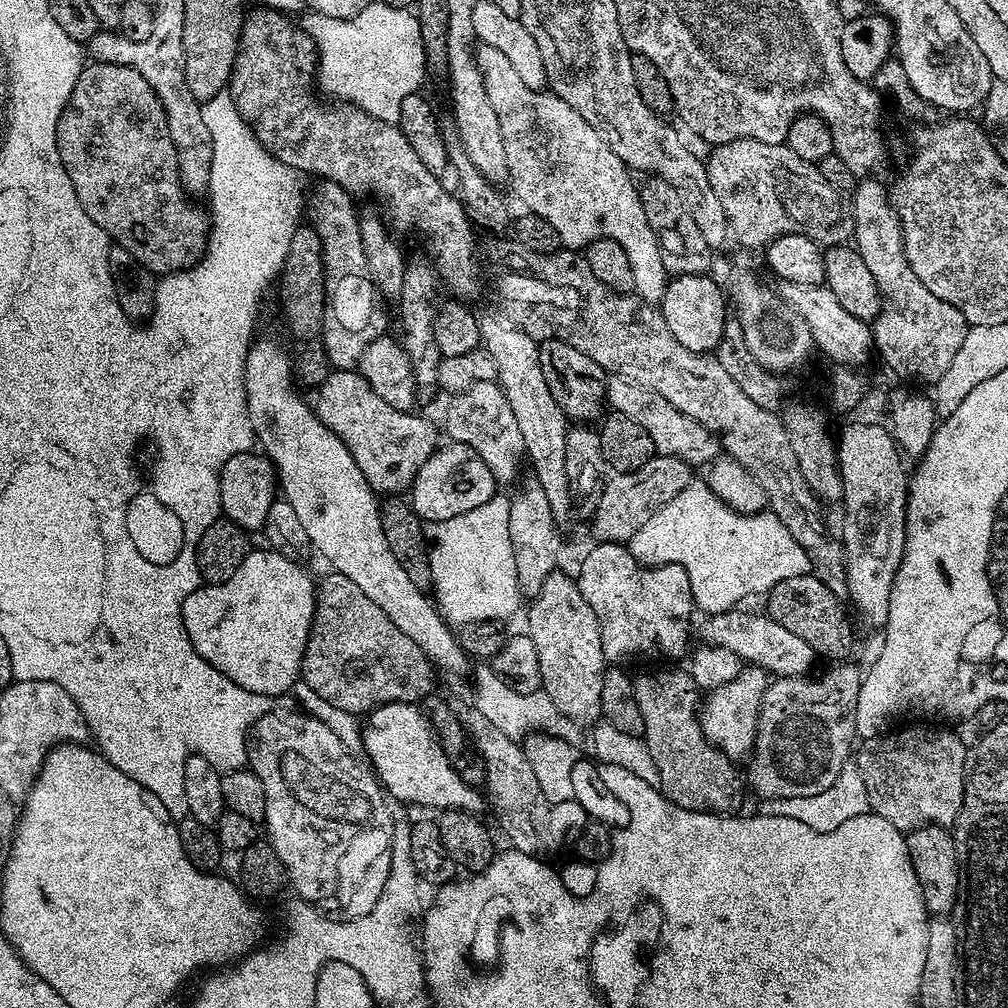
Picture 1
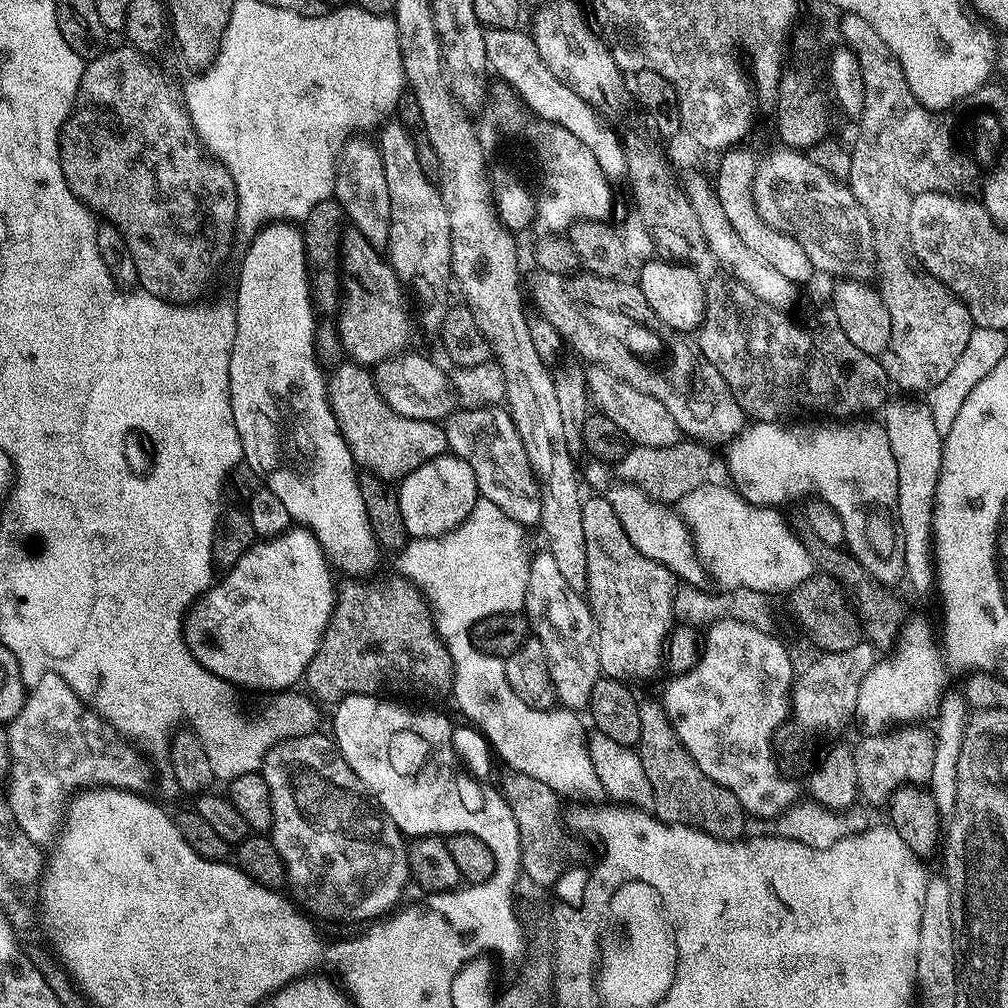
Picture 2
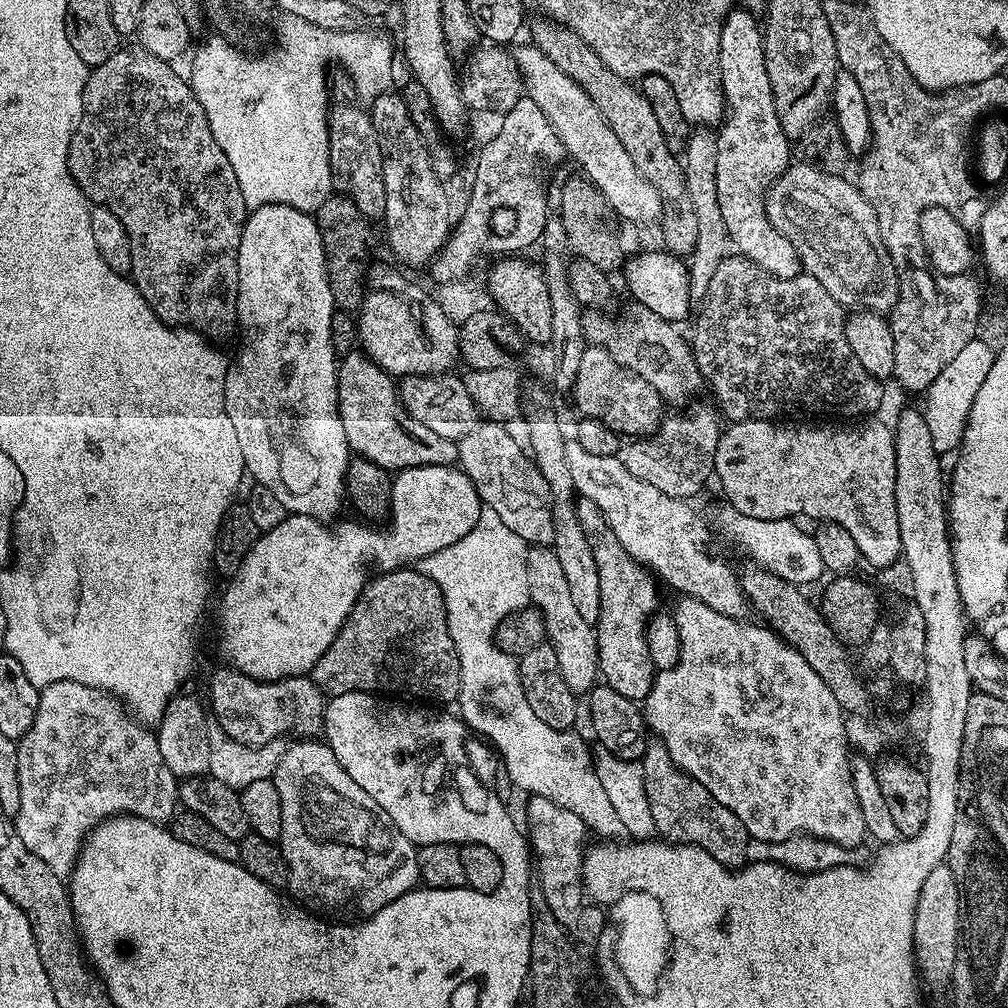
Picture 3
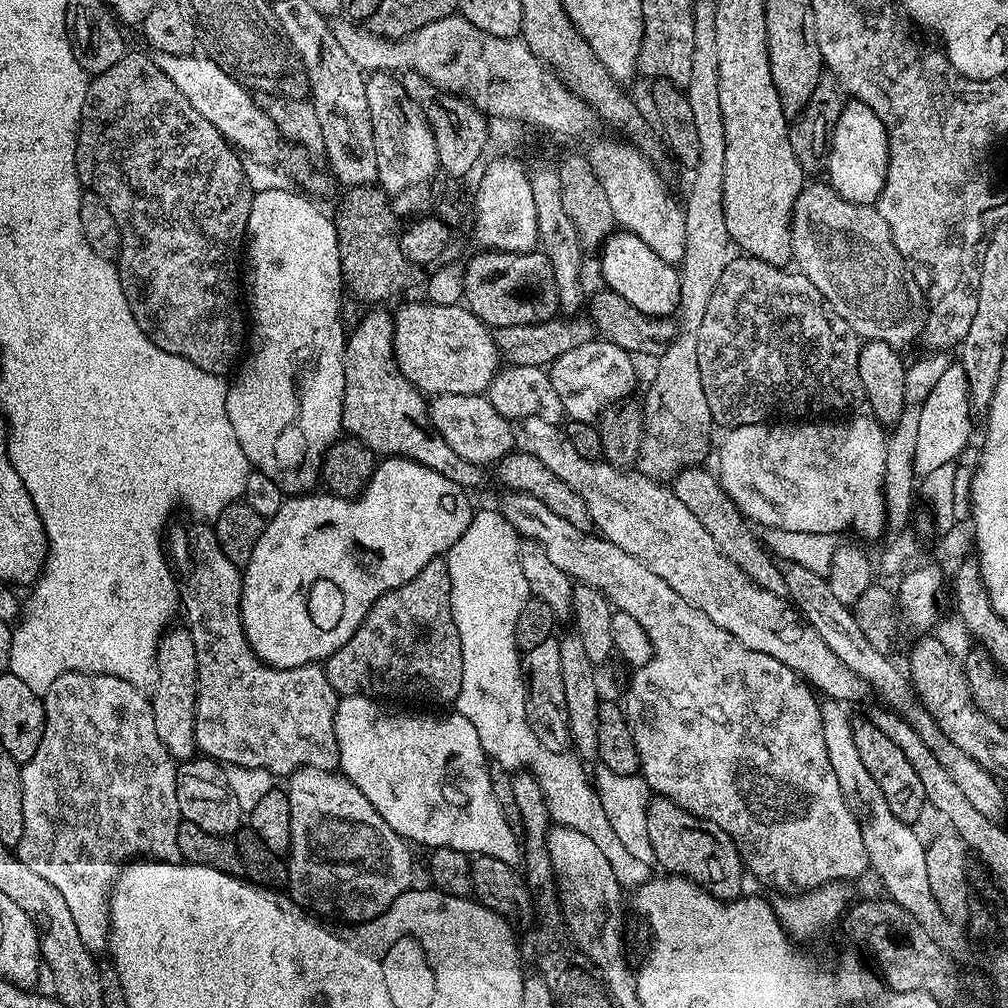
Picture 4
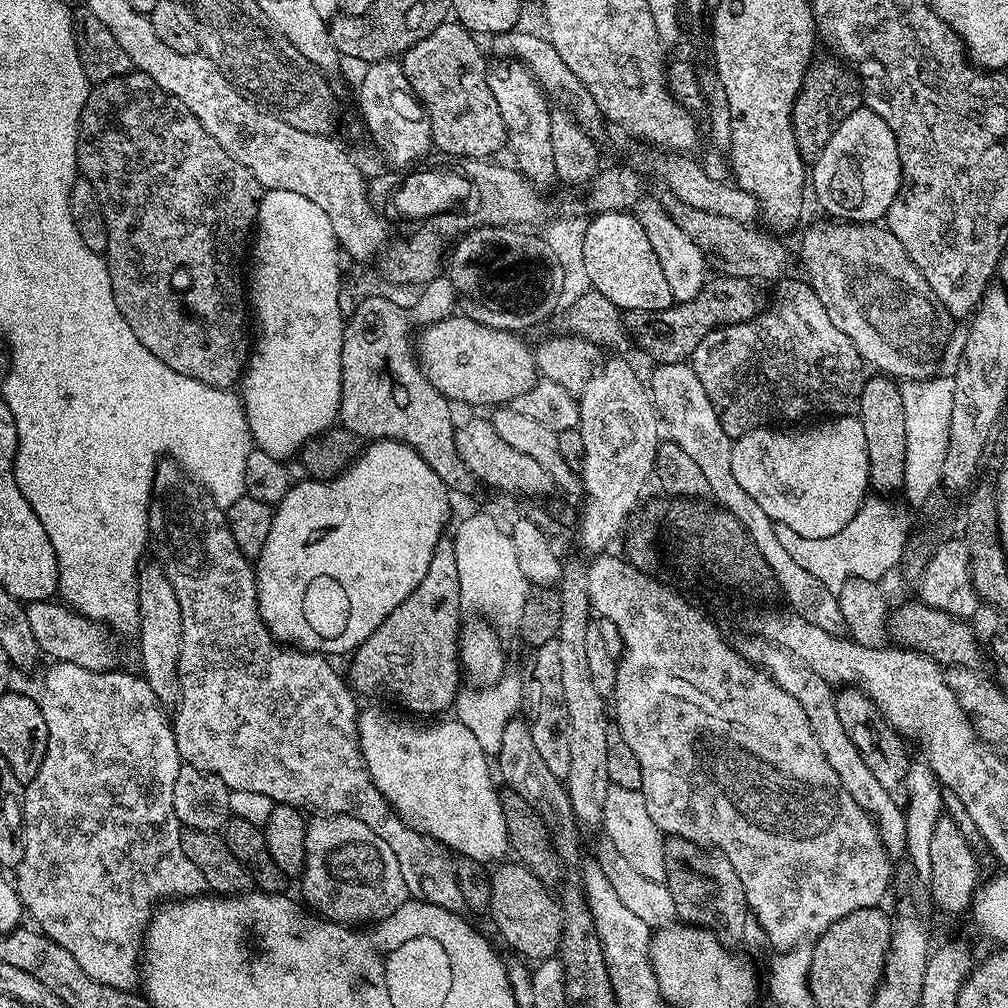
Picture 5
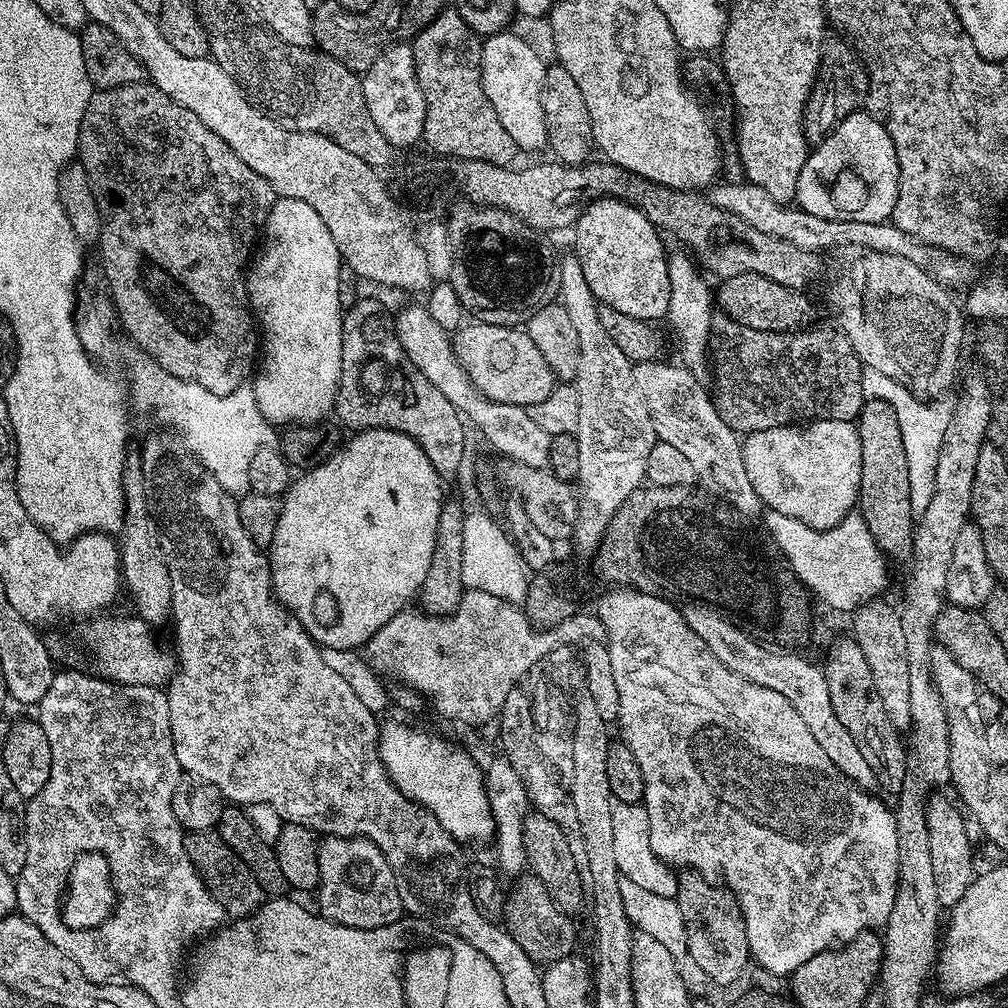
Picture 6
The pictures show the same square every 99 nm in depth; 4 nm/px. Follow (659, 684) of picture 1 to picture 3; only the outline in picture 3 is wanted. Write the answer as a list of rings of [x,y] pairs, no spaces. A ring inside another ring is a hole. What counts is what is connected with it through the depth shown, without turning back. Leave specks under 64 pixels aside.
[[[652,742],[645,747],[642,757],[646,798],[650,802],[650,814],[654,818],[656,836],[667,843],[697,844],[717,858],[736,860],[750,845],[742,822],[726,806],[722,806],[706,788],[687,776],[670,758],[666,746]]]

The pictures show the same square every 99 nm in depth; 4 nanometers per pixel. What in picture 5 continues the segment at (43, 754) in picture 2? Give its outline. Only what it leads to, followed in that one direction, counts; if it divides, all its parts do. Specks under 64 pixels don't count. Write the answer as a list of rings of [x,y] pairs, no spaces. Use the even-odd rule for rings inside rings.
[[[57,660],[47,665],[44,672],[44,685],[40,688],[38,703],[42,710],[42,718],[46,722],[46,758],[42,758],[42,767],[34,778],[27,781],[23,789],[24,794],[24,853],[22,862],[14,870],[14,887],[20,896],[20,903],[24,911],[44,935],[49,936],[94,982],[105,984],[111,988],[132,990],[142,980],[142,945],[144,932],[148,923],[152,921],[152,913],[161,902],[171,901],[173,898],[196,898],[205,891],[206,885],[198,866],[186,858],[182,851],[180,833],[182,825],[178,814],[174,814],[174,782],[178,778],[178,770],[182,767],[180,751],[174,738],[172,723],[164,714],[165,705],[150,690],[148,681],[143,675],[135,671],[113,670],[110,672],[95,672],[86,670],[74,662]]]

